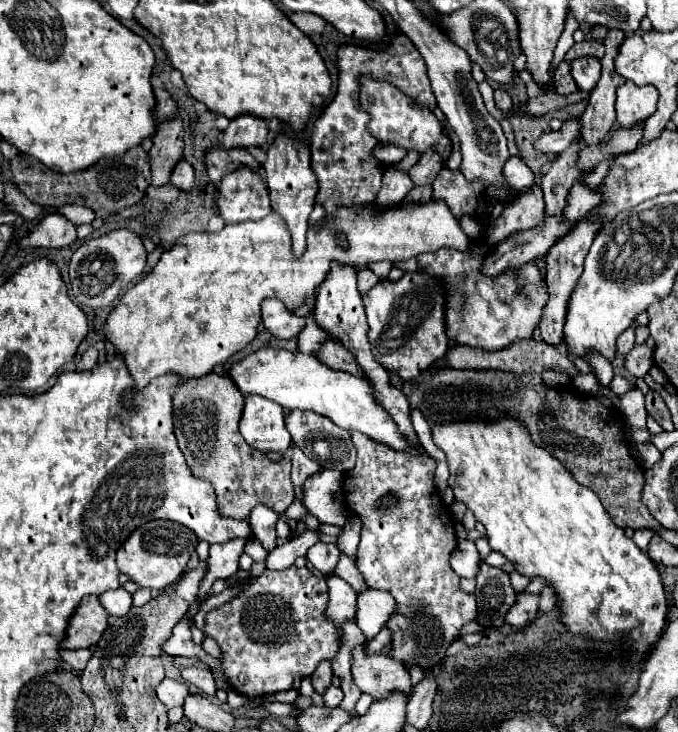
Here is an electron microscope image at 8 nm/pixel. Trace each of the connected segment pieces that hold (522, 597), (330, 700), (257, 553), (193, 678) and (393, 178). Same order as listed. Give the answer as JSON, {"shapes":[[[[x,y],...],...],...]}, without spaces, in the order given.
{"shapes":[[[[521,592],[517,594],[517,602],[509,608],[507,612],[507,622],[511,626],[523,626],[529,624],[539,612],[539,594],[529,594],[529,592]]],[[[329,686],[327,692],[323,694],[323,700],[325,700],[325,706],[339,706],[339,702],[343,700],[343,690],[341,688],[335,688],[335,686]]],[[[249,538],[247,546],[245,546],[245,554],[249,554],[255,562],[263,562],[265,560],[265,548],[255,538]]],[[[189,666],[189,668],[181,670],[181,678],[183,678],[187,684],[195,686],[201,694],[205,694],[205,696],[209,696],[209,698],[215,698],[215,692],[217,692],[215,680],[213,680],[213,674],[211,674],[207,668]]],[[[387,166],[383,172],[383,186],[377,194],[379,208],[393,208],[395,204],[399,204],[409,194],[409,190],[413,186],[415,184],[411,184],[407,172],[397,170],[393,166]]]]}

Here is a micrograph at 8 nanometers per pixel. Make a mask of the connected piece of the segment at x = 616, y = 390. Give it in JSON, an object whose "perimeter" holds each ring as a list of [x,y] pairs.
{"perimeter":[[[615,376],[613,382],[609,384],[609,388],[611,388],[613,394],[623,394],[623,392],[629,392],[631,388],[635,388],[635,382],[631,382],[631,380],[623,378],[623,376]]]}

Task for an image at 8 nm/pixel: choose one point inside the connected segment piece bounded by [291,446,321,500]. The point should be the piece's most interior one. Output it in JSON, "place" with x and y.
{"place":[302,466]}

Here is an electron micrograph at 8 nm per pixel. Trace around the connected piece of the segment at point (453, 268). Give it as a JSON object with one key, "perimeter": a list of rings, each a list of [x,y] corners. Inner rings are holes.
{"perimeter":[[[441,248],[433,254],[421,254],[417,256],[423,272],[431,276],[441,276],[445,280],[445,316],[447,316],[447,338],[453,344],[465,344],[485,350],[501,350],[507,348],[507,344],[531,338],[535,326],[539,324],[539,318],[543,314],[543,306],[547,302],[547,286],[545,286],[545,256],[537,258],[535,262],[525,264],[521,270],[513,270],[499,278],[487,278],[479,272],[483,258],[473,258],[471,248],[467,252],[459,250],[447,250]],[[479,282],[485,282],[493,288],[497,300],[501,304],[509,306],[509,316],[497,318],[491,304],[479,294]]]}

